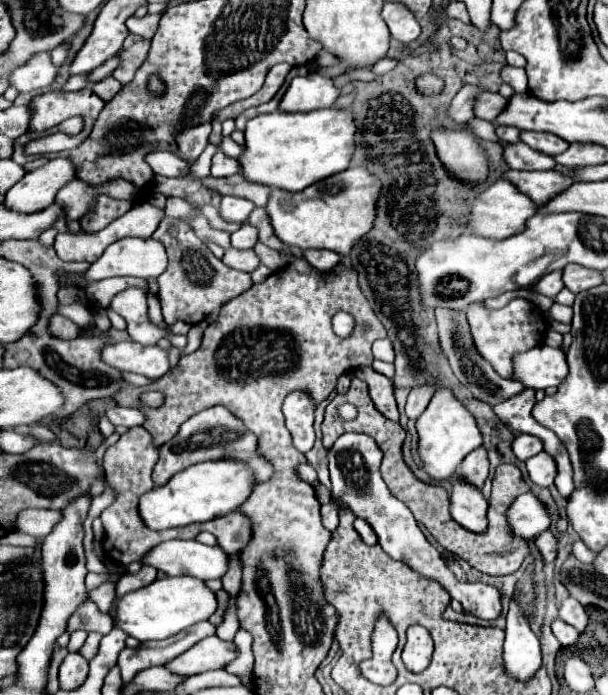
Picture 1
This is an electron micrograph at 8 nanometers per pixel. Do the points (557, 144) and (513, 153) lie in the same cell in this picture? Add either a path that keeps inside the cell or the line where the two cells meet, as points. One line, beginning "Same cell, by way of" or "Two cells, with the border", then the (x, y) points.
Two cells, with the border (521, 141), (524, 142), (524, 144), (528, 144), (530, 148), (538, 150), (538, 152), (543, 152), (544, 154), (549, 154), (550, 156), (554, 157)

